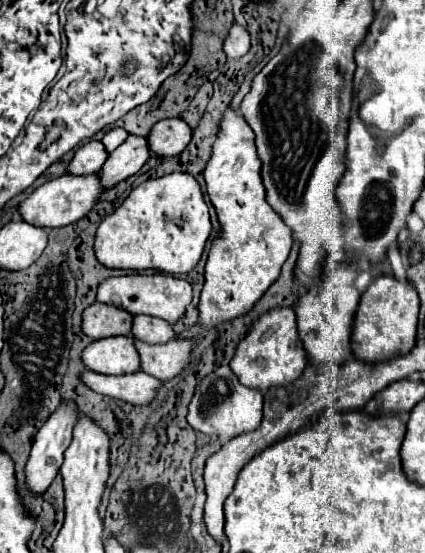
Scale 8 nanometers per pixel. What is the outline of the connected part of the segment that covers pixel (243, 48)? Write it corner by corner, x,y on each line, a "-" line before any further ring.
234,24
234,26
230,28
226,40
224,40
224,54
226,54
226,58
230,60
230,58
240,58
240,56
244,56
244,54
248,52
248,48
250,48
248,42
250,42
250,40
248,40
248,32
242,30
238,24

